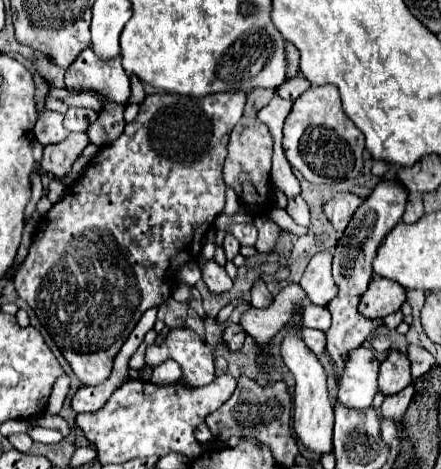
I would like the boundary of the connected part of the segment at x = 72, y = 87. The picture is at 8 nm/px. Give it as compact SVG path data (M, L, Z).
M90 47L84 49L78 59L66 69L66 89L70 93L94 93L102 107L104 101L118 103L122 107L128 105L130 99L130 79L120 63L120 57L108 61L100 61Z

